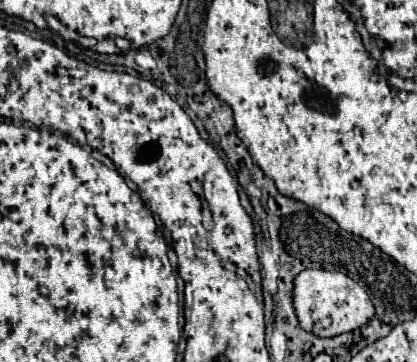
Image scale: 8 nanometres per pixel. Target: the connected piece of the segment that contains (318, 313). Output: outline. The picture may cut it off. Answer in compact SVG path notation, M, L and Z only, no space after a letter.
M306 269L294 279L292 299L300 327L304 331L312 331L318 337L336 337L344 331L360 329L360 325L368 325L368 321L374 317L374 305L362 285L338 271Z

